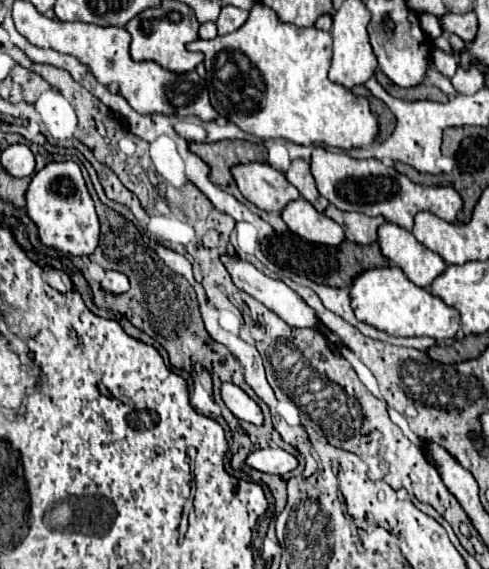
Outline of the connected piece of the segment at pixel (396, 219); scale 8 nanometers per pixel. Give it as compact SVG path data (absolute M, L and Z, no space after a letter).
M314 148L310 170L316 180L318 192L338 210L382 216L384 220L398 224L406 230L412 228L416 212L428 210L446 222L454 222L458 210L462 208L460 194L452 186L418 186L404 174L396 172L390 166L384 166L380 160L374 158L358 160L346 154L332 154L324 148Z

